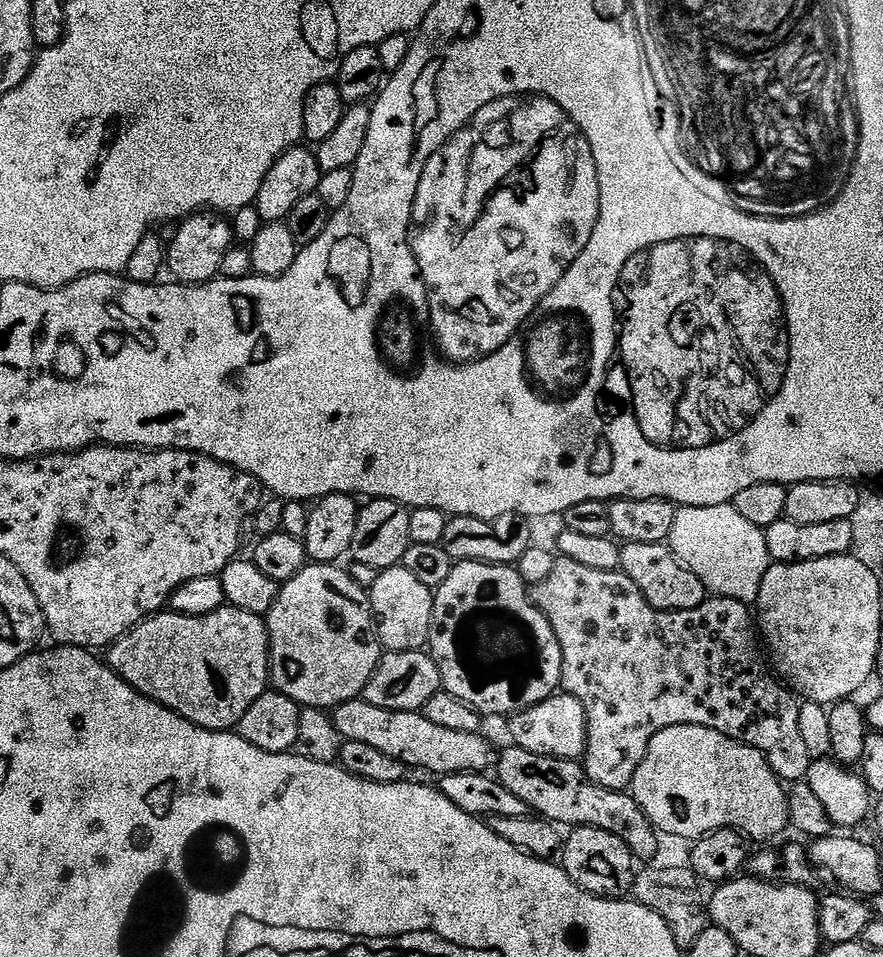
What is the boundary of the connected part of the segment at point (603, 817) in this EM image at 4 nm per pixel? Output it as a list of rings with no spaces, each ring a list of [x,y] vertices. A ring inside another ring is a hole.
[[[508,746],[501,756],[499,753],[494,772],[500,784],[510,790],[510,794],[522,798],[522,802],[526,802],[528,809],[537,817],[553,825],[568,824],[567,826],[577,828],[606,830],[606,834],[622,838],[632,851],[633,857],[640,862],[655,861],[652,859],[660,852],[661,837],[638,806],[636,799],[627,791],[615,792],[595,784],[584,772],[583,763],[559,760],[553,756],[543,756],[530,750]]]

